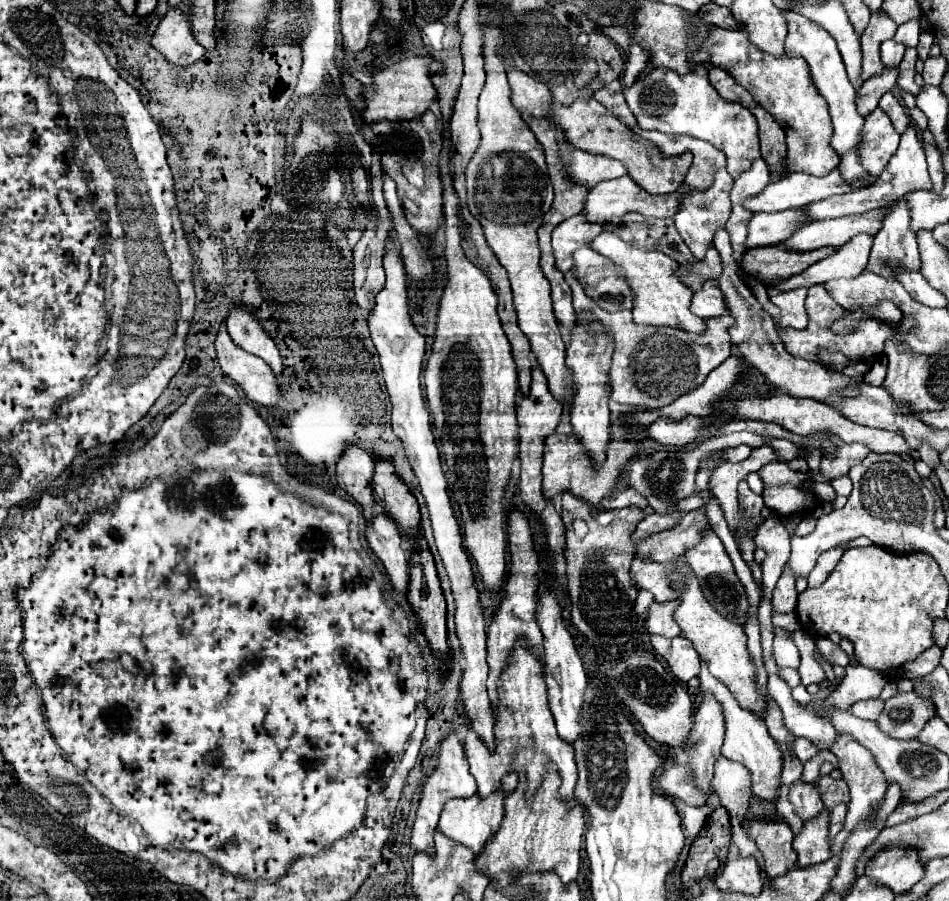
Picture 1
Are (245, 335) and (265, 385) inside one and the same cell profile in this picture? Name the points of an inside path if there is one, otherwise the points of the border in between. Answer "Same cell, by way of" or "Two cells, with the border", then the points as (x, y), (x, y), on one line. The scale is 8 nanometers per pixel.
Two cells, with the border (225, 322), (233, 342), (252, 355), (262, 358), (273, 369), (273, 374), (279, 380)

